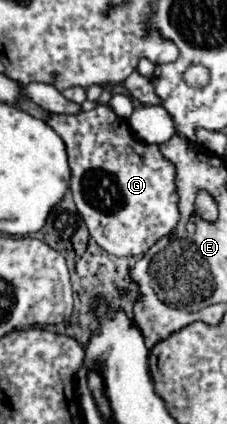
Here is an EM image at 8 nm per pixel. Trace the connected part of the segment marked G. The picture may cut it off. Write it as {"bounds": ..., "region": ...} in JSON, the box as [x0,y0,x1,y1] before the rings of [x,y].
{"bounds":[45,104,177,256],"region":[[[97,104],[89,112],[71,114],[49,114],[45,120],[65,142],[67,158],[71,168],[69,190],[73,192],[73,200],[77,204],[79,214],[83,216],[89,234],[95,242],[115,256],[137,256],[145,254],[159,238],[167,236],[177,220],[177,192],[175,192],[175,168],[169,160],[165,160],[155,144],[145,144],[135,138],[127,120],[113,114],[105,104]]]}

